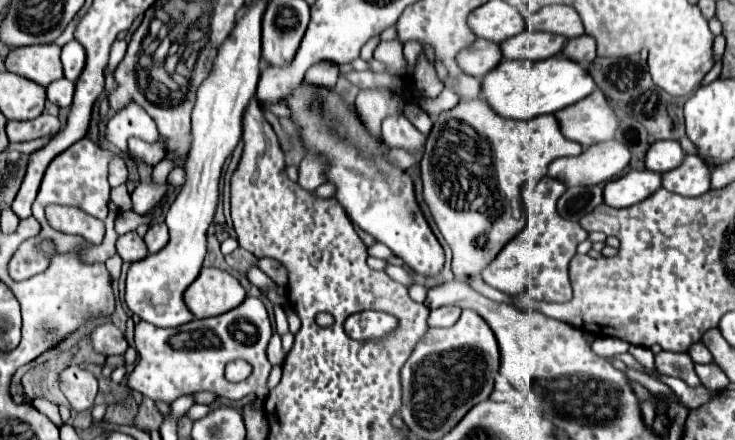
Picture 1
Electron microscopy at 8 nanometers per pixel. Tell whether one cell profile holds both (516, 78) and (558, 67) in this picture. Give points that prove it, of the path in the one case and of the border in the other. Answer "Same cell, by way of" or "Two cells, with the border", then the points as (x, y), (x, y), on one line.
Same cell, by way of (560, 77)

